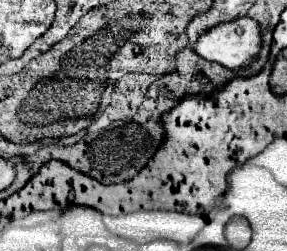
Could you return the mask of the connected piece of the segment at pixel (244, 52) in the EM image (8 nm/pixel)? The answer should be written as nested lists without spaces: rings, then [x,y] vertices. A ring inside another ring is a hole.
[[[238,18],[234,22],[214,26],[196,42],[196,52],[230,70],[248,68],[260,54],[262,32],[252,18]]]

